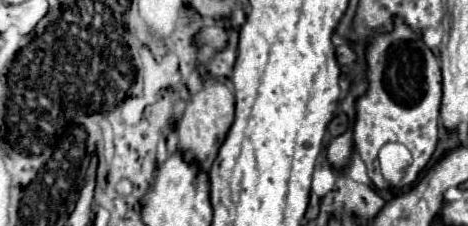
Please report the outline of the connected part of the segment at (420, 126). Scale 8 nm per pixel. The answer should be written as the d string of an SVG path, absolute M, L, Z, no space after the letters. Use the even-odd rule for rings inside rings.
M404 24L384 36L376 36L366 50L368 60L368 92L356 100L356 126L354 126L354 148L368 168L368 176L378 190L386 190L388 182L382 178L378 168L378 150L388 142L400 142L412 152L412 166L402 178L402 188L416 182L422 168L430 162L438 142L438 110L442 98L442 76L438 58L424 46L422 36L408 32Z

